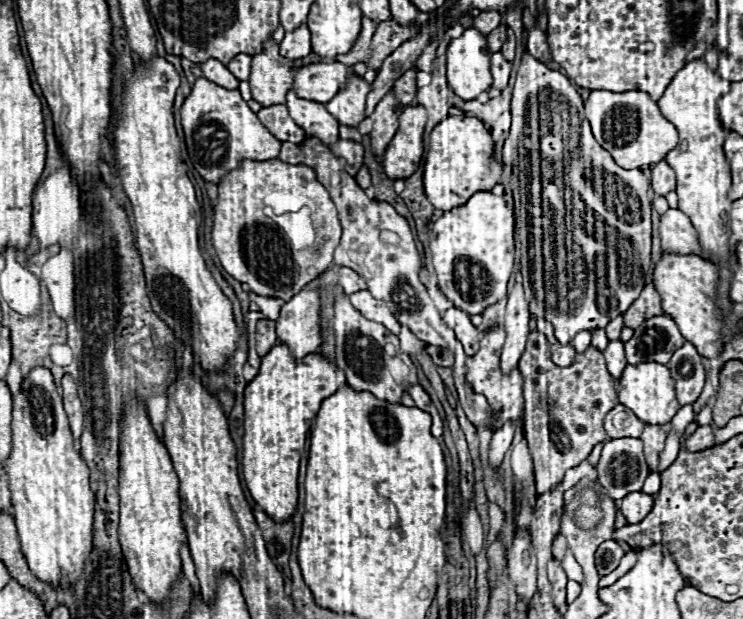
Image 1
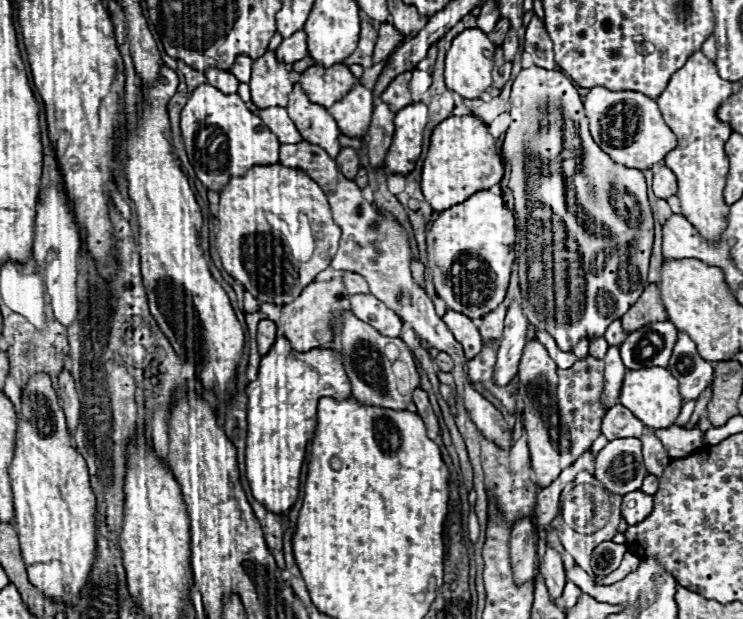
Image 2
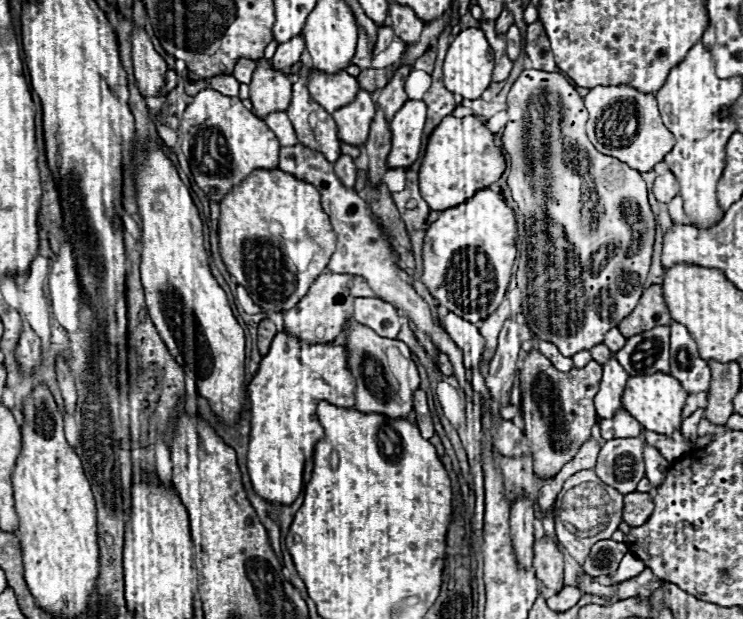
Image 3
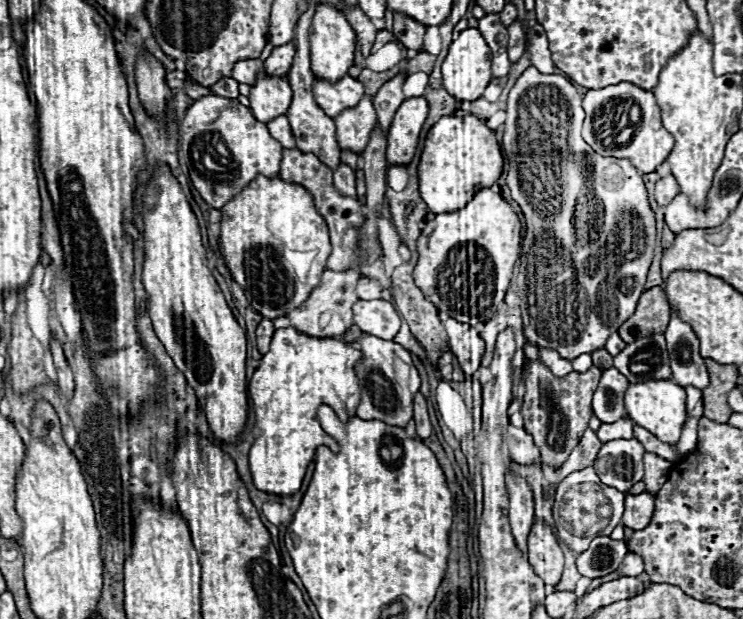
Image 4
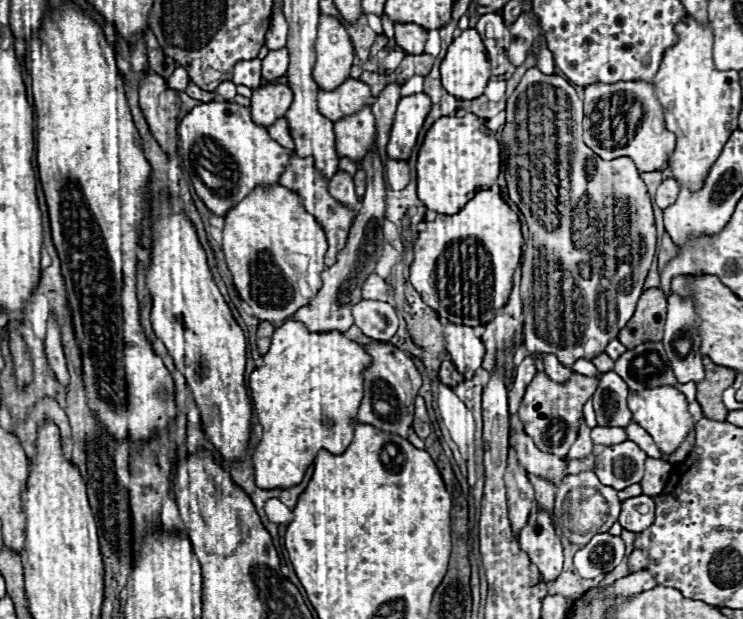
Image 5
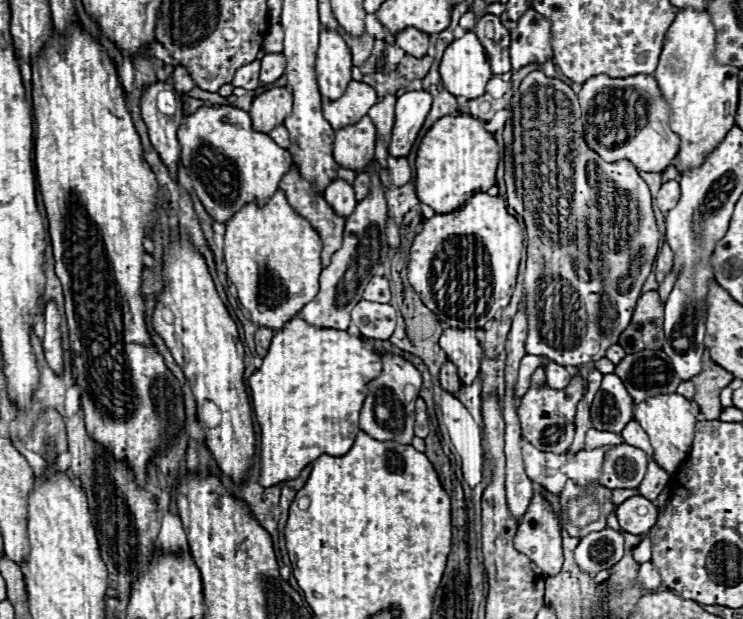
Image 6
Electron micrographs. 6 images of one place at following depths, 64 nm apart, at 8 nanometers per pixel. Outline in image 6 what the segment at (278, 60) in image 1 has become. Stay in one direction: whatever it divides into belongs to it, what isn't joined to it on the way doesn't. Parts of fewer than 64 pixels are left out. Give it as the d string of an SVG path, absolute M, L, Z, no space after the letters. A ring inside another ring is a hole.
M272 88L252 100L250 118L256 132L270 132L292 112L292 94L288 88Z

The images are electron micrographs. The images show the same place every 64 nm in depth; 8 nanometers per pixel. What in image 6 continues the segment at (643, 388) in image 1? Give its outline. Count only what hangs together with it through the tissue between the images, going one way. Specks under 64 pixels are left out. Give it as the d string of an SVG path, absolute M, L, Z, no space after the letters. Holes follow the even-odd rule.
M678 394L652 396L642 404L634 404L634 418L650 436L650 444L654 448L654 462L664 468L668 476L674 476L674 472L678 472L678 468L682 468L682 464L686 462L686 456L690 454L690 444L694 440L696 416L690 410L690 400Z

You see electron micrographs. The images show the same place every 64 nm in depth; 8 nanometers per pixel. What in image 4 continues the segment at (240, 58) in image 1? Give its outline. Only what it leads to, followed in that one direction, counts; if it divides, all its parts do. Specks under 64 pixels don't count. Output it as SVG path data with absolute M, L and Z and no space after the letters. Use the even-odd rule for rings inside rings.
M240 60L234 64L234 70L232 70L232 78L240 84L248 84L252 86L258 78L258 72L262 70L262 64L260 60Z

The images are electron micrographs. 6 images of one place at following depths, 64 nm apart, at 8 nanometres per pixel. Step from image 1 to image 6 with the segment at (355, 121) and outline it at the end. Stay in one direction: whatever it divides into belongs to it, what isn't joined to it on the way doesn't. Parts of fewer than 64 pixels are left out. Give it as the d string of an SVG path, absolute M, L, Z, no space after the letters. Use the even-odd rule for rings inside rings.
M368 116L358 124L336 130L334 140L334 160L354 172L364 172L374 160L376 128Z

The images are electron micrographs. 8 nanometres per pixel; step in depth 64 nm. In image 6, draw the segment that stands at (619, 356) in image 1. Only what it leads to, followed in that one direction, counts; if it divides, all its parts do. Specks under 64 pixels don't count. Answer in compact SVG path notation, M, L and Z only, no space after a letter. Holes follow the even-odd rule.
M606 374L590 406L592 426L602 432L622 432L634 418L632 398L616 374Z

